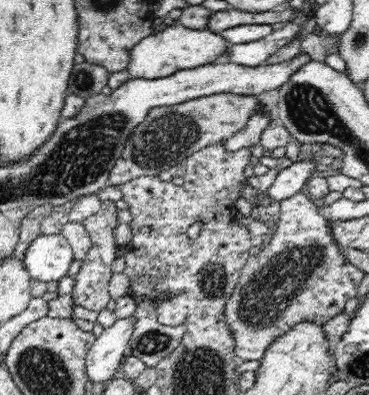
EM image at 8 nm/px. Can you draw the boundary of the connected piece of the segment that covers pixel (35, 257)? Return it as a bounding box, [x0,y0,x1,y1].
[23,234,73,282]

